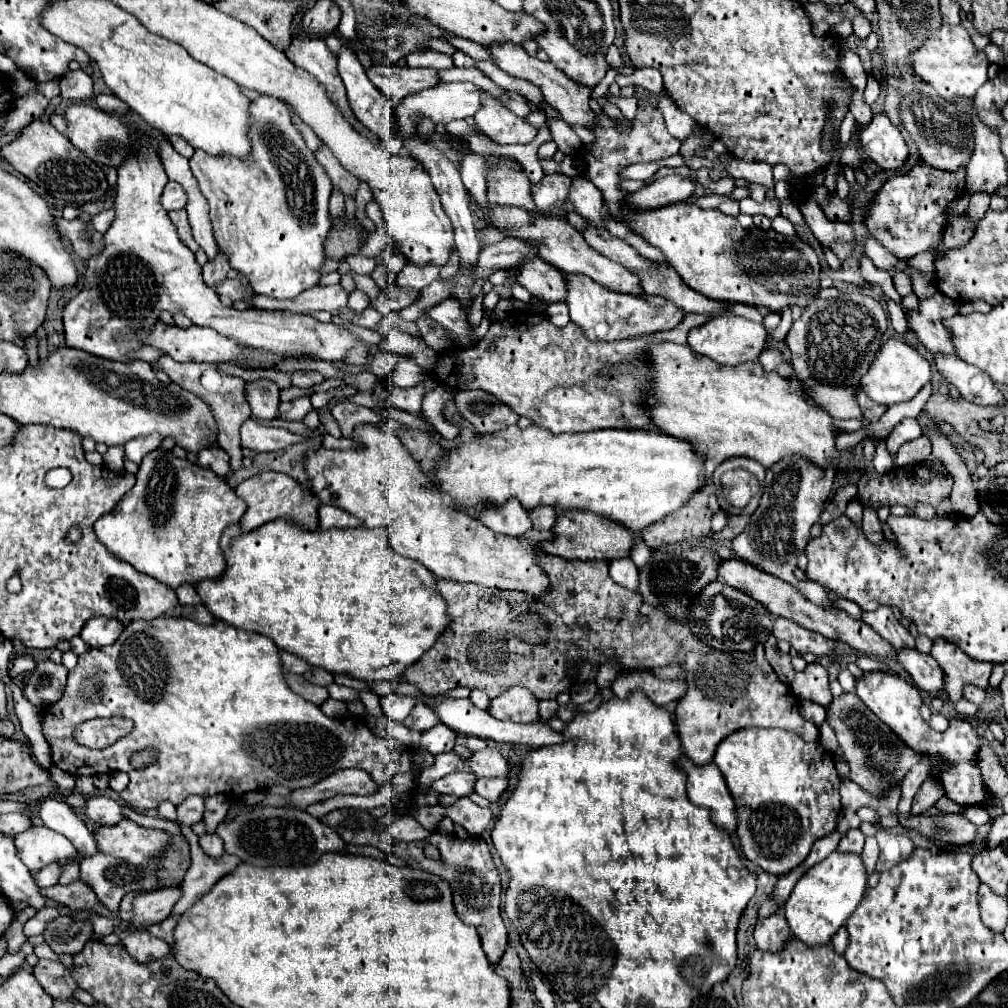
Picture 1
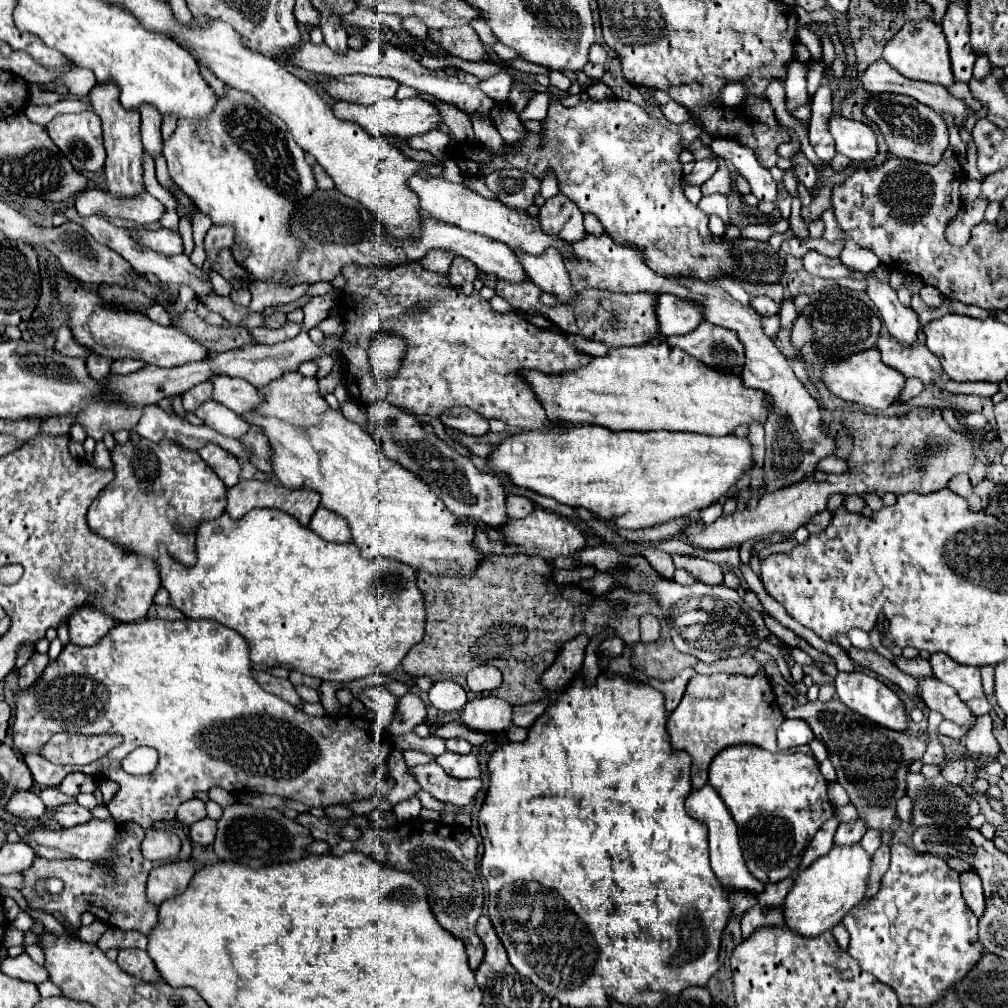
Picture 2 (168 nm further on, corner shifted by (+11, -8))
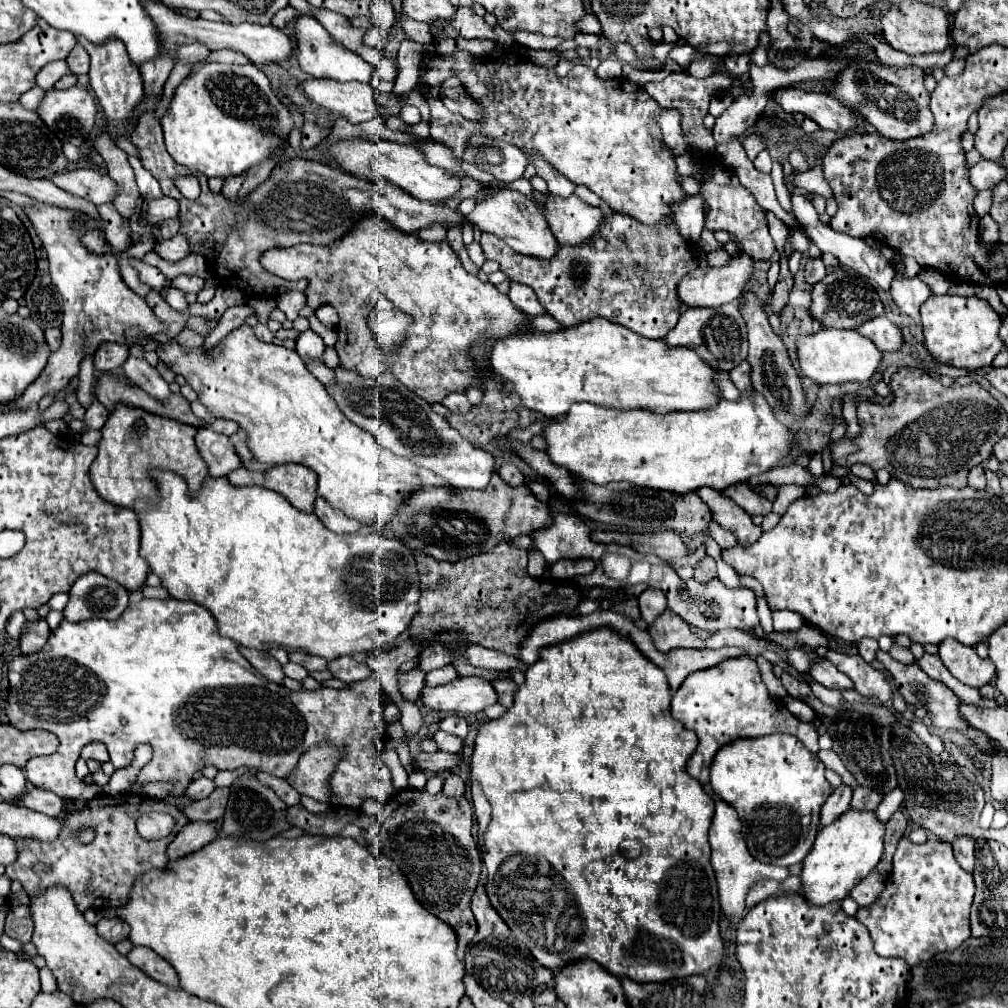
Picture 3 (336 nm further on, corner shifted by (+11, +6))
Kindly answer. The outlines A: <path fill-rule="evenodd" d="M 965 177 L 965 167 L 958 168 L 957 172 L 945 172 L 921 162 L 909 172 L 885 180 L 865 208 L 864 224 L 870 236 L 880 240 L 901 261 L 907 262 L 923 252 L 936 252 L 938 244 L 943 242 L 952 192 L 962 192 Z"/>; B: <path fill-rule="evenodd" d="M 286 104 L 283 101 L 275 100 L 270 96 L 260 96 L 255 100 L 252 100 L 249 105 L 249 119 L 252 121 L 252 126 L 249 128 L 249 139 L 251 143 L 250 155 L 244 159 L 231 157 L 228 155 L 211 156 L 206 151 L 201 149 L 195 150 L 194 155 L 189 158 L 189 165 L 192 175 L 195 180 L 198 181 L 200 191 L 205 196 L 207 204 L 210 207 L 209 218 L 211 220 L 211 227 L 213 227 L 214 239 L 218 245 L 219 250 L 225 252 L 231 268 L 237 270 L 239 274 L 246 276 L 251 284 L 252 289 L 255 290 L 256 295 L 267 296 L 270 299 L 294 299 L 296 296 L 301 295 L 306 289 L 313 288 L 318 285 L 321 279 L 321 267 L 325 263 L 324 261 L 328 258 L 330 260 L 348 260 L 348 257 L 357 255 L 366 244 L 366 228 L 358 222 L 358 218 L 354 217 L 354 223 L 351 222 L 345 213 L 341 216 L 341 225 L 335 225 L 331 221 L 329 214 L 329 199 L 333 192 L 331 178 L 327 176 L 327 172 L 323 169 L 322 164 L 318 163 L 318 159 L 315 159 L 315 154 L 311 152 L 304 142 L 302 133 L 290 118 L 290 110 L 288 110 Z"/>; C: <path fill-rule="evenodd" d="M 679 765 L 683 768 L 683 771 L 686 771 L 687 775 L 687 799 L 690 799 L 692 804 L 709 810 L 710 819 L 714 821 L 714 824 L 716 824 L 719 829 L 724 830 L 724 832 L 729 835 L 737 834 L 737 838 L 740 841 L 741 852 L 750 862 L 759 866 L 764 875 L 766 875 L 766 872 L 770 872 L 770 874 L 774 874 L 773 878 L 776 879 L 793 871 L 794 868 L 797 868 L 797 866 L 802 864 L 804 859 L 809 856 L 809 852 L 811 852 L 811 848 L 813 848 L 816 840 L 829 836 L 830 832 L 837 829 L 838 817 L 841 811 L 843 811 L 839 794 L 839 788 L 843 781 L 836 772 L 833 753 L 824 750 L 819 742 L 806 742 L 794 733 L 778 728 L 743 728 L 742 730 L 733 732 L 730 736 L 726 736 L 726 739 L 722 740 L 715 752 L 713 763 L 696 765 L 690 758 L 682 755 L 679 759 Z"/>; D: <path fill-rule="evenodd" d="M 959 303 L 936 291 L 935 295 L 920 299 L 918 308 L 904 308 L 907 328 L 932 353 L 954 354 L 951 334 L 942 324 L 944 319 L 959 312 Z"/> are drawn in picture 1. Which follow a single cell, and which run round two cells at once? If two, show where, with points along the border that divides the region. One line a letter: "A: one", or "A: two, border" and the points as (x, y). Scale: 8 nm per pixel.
A: one
B: two, border (332, 222), (324, 239), (324, 256), (326, 258)
C: two, border (712, 763), (721, 773), (733, 799), (734, 808), (737, 813), (736, 833)
D: one

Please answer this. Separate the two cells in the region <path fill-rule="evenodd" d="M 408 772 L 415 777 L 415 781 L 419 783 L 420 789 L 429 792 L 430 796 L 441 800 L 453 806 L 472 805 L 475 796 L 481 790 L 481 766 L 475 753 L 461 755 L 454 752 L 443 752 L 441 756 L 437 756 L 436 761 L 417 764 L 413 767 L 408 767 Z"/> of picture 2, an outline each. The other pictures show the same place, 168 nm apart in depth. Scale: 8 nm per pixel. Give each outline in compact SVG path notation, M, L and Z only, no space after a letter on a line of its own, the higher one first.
M443 752L436 758L437 764L444 772L456 780L480 779L481 766L475 753L461 755L454 752Z
M436 761L408 767L408 772L415 777L420 789L430 796L453 806L472 805L475 796L481 790L481 779L456 780L447 775Z

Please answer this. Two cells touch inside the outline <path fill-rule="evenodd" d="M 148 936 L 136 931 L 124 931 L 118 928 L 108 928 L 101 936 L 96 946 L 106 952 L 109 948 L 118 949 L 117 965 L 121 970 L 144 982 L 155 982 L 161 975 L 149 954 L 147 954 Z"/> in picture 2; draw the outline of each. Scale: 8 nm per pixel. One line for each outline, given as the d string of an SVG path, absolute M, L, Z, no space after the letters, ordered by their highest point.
M108 928L101 936L96 946L106 952L109 948L135 948L147 950L148 936L136 931L124 931L118 928Z
M120 948L118 951L117 965L127 974L149 983L161 979L159 970L157 970L146 950Z

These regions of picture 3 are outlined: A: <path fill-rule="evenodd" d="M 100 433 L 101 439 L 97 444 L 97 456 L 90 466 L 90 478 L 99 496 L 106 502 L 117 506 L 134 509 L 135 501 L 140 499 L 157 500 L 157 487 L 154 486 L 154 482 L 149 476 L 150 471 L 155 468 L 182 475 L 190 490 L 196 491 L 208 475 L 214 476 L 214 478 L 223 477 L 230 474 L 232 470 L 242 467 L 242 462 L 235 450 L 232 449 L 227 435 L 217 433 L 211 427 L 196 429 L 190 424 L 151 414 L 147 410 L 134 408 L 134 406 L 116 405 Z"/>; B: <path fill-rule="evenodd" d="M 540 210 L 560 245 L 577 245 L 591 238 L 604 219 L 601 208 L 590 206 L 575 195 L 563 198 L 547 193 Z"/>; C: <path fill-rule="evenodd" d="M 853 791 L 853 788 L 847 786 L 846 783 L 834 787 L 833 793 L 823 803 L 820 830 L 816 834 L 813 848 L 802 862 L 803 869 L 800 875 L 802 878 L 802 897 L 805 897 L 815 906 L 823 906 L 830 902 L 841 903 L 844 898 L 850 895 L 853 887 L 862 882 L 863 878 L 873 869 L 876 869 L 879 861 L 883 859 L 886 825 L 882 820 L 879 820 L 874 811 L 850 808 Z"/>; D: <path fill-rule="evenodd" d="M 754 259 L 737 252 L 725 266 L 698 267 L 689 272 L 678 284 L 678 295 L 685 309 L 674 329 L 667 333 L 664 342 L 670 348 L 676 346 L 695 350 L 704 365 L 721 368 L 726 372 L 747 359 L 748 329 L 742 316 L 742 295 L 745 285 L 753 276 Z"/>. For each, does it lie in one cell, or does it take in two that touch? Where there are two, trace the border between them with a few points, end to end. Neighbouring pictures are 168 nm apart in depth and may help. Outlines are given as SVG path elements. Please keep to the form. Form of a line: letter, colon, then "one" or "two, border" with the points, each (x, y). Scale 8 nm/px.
A: two, border (197, 429), (194, 433), (193, 441), (199, 456), (206, 464), (208, 474)
B: one
C: two, border (849, 806), (828, 824), (820, 827)
D: two, border (740, 298), (735, 298), (730, 302), (717, 306), (687, 306), (685, 308)

